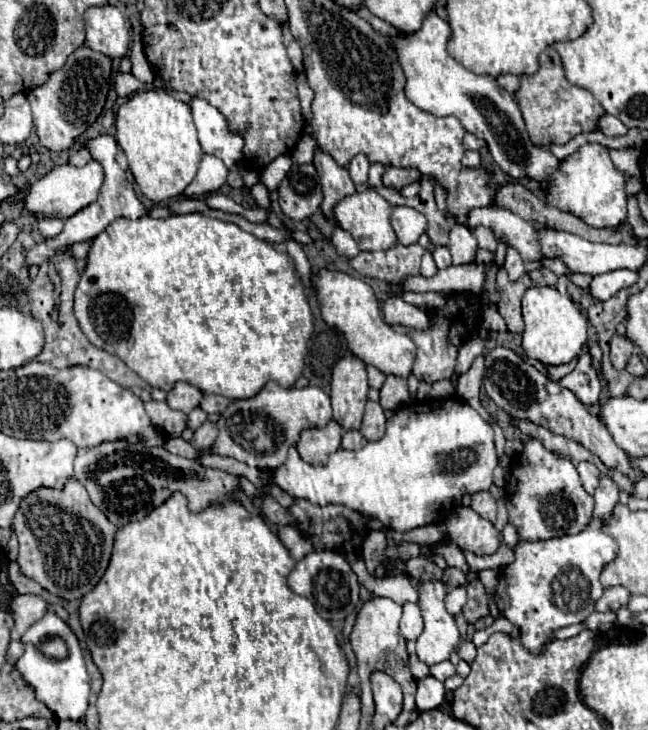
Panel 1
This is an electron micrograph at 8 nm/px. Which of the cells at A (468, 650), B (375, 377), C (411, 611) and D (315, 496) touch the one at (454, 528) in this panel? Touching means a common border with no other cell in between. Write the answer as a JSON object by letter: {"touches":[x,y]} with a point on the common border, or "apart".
{"A":"apart","B":"apart","C":"apart","D":{"touches":[450,512]}}

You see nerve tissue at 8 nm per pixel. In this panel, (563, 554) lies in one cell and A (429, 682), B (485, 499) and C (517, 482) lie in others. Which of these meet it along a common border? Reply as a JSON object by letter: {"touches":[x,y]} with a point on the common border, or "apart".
{"A":"apart","B":"apart","C":{"touches":[566,533]}}

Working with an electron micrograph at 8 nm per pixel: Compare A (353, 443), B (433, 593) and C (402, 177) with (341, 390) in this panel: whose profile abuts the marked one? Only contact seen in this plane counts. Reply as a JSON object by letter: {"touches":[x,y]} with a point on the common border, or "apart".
{"A":{"touches":[350,429]},"B":"apart","C":"apart"}

